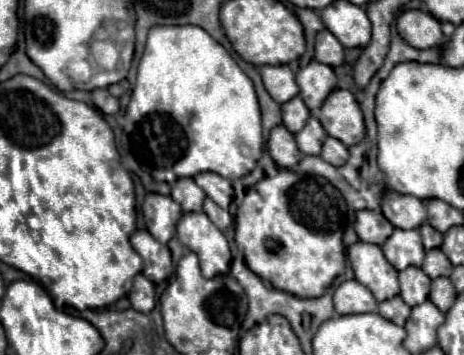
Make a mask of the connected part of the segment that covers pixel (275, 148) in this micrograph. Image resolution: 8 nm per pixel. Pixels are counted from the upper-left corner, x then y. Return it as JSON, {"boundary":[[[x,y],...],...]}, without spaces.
{"boundary":[[[283,124],[271,130],[267,140],[267,150],[269,150],[269,156],[277,162],[277,166],[289,168],[289,170],[295,168],[303,156],[295,144],[295,136]]]}

